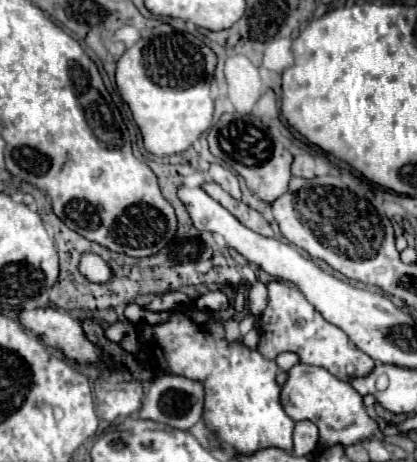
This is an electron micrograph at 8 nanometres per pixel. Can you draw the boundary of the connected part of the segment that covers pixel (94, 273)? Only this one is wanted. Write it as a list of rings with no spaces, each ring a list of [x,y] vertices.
[[[82,254],[78,268],[80,274],[94,284],[106,284],[110,282],[110,278],[114,278],[114,268],[98,254]]]

